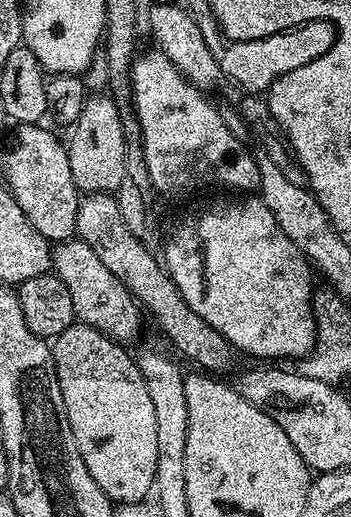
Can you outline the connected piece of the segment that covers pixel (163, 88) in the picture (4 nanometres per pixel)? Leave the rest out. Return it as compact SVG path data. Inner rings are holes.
M141 52L133 60L132 108L142 131L146 171L150 171L157 194L180 193L203 185L236 189L232 191L259 190L257 158L212 106L209 94L188 82L165 53L151 52Z

